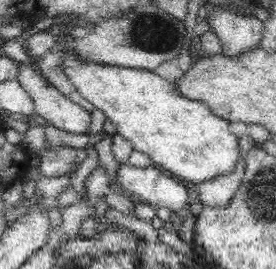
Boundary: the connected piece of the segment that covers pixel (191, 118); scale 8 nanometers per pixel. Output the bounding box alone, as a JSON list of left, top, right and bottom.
[54,34,242,183]

